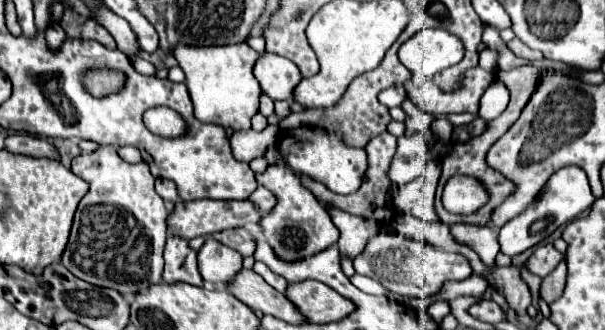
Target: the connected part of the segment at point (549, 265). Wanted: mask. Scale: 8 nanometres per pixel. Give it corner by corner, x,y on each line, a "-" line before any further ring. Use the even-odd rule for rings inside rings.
547,242
533,252
533,256
527,260
527,268
532,274
544,278
555,269
561,260
563,260
563,254
557,252
551,242

